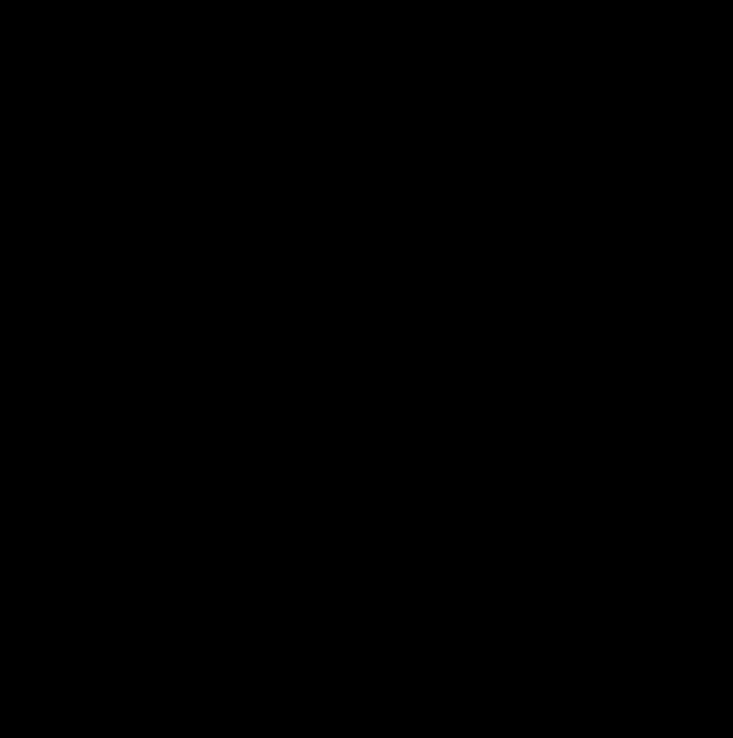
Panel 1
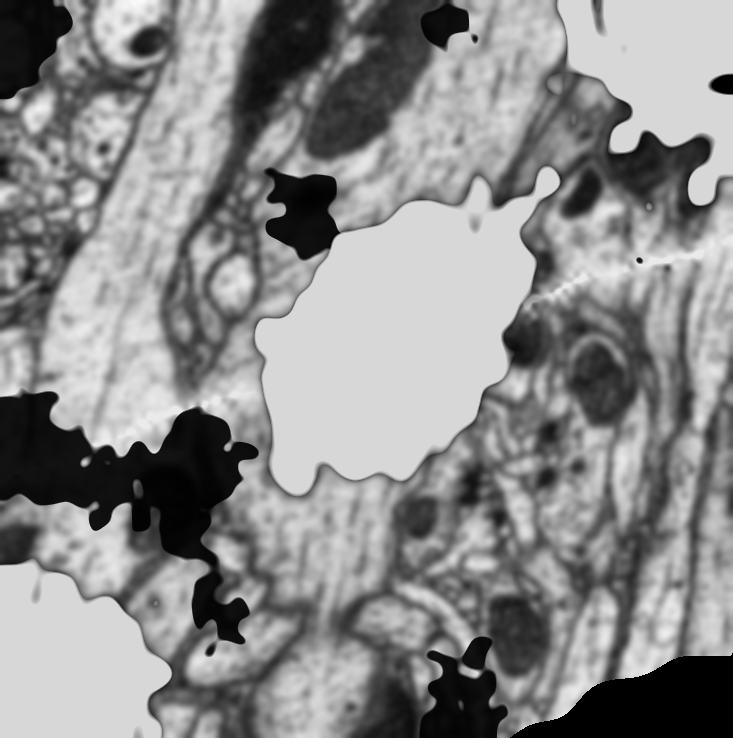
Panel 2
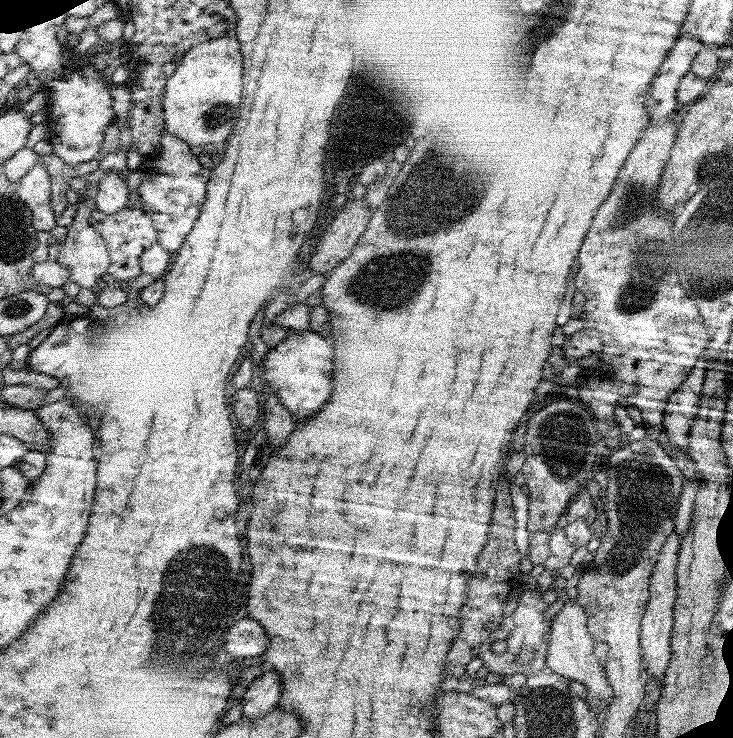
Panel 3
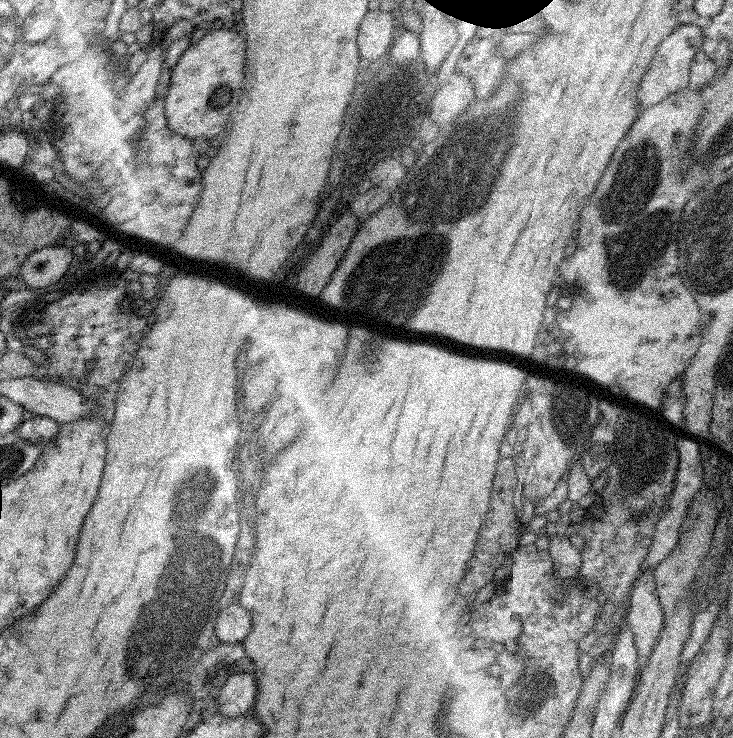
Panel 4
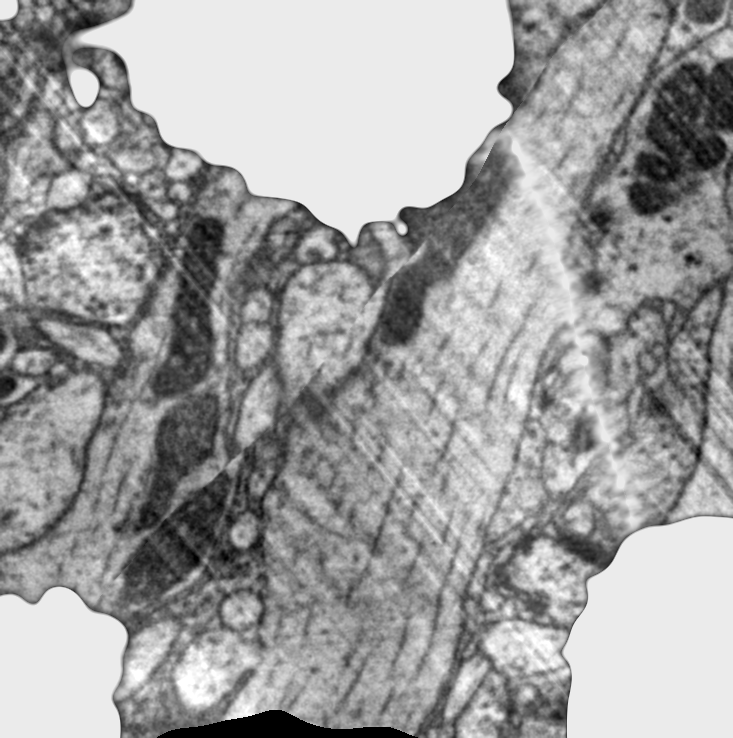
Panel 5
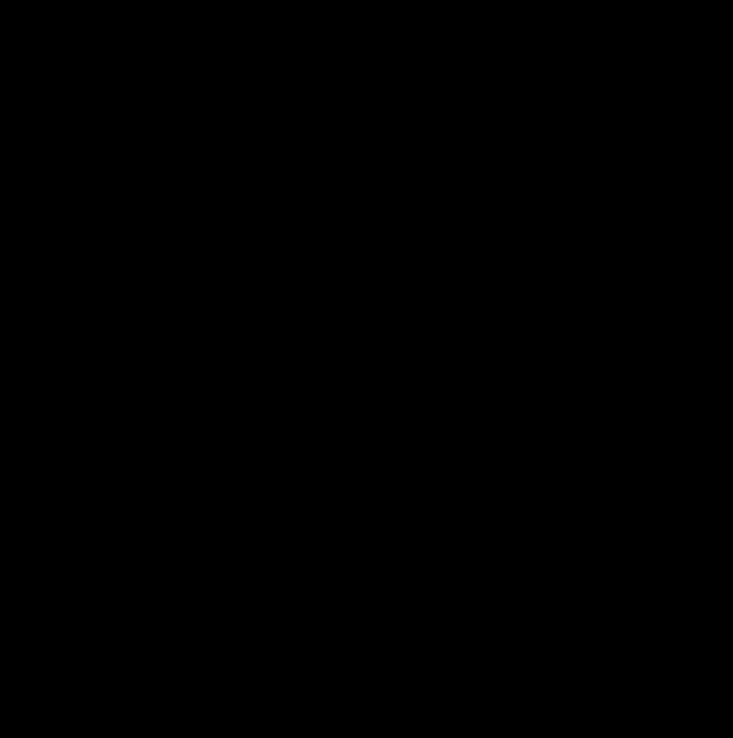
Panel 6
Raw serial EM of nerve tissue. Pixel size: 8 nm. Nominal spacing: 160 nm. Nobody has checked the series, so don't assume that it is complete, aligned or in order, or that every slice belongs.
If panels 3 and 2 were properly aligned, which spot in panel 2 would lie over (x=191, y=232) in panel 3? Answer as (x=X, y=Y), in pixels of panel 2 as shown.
(x=120, y=159)

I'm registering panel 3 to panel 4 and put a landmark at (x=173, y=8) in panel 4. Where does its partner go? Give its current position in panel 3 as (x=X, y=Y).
(x=161, y=27)

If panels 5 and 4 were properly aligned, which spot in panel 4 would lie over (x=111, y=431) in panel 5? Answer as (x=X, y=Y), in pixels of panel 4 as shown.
(x=109, y=504)

